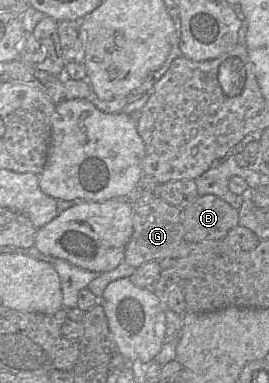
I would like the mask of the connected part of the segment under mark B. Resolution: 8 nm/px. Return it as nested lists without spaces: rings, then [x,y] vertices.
[[[215,195],[199,196],[182,210],[185,242],[217,241],[239,222],[238,210]]]

